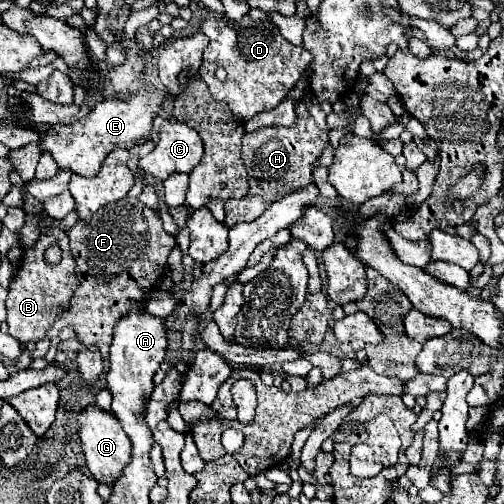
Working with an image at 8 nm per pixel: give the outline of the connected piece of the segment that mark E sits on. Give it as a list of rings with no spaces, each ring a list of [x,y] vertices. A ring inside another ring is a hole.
[[[140,91],[130,99],[104,99],[94,111],[70,125],[54,125],[46,131],[46,137],[40,141],[40,151],[52,155],[58,169],[68,169],[74,175],[94,177],[112,149],[132,149],[144,141],[144,137],[152,131],[152,121],[158,115],[160,105],[170,95],[158,95],[156,91]]]

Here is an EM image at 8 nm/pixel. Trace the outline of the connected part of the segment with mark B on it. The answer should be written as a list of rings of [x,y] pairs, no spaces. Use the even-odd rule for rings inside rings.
[[[56,221],[52,235],[42,235],[36,241],[36,249],[24,249],[22,263],[20,263],[20,267],[18,267],[12,283],[10,283],[10,293],[8,293],[8,299],[6,299],[8,333],[22,343],[40,341],[46,335],[48,325],[54,321],[54,315],[58,315],[58,311],[66,309],[70,295],[78,287],[76,275],[74,275],[74,257],[72,257],[70,247],[68,247],[68,235],[64,231],[60,231],[58,225],[60,223]],[[54,243],[60,245],[62,259],[52,265],[52,263],[46,261],[44,253]]]

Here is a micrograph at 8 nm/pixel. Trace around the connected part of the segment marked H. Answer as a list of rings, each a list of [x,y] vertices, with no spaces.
[[[304,101],[296,105],[296,117],[296,123],[290,127],[266,127],[262,131],[254,131],[254,135],[244,135],[242,161],[248,171],[250,191],[244,199],[224,203],[228,227],[258,219],[274,201],[282,199],[290,191],[296,191],[298,187],[306,187],[304,183],[312,179],[310,163],[324,151],[326,131],[316,125]]]

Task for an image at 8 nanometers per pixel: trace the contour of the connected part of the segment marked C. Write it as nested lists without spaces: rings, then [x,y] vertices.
[[[164,121],[160,131],[158,131],[158,141],[156,141],[156,147],[140,159],[140,169],[144,173],[150,173],[158,179],[166,179],[170,173],[190,173],[202,159],[202,153],[204,153],[204,147],[202,147],[202,139],[198,137],[198,133],[190,127],[186,127],[184,123],[178,123],[178,121]]]

